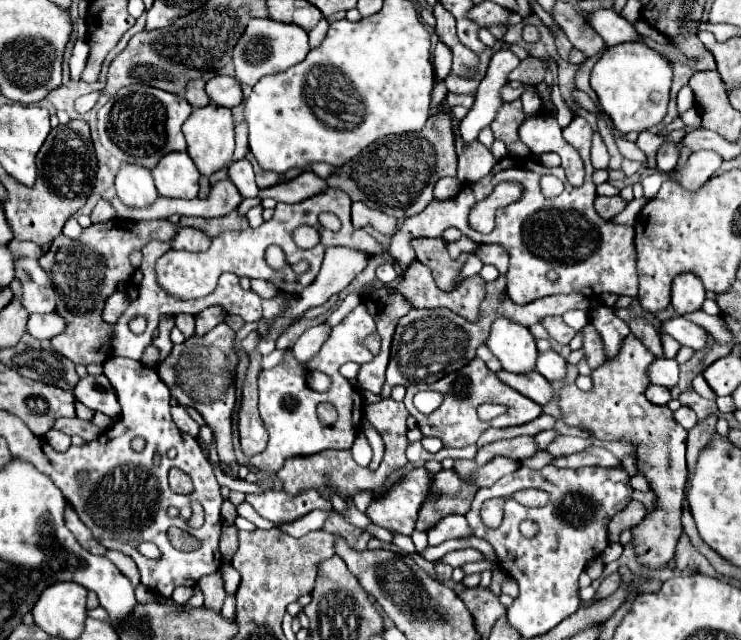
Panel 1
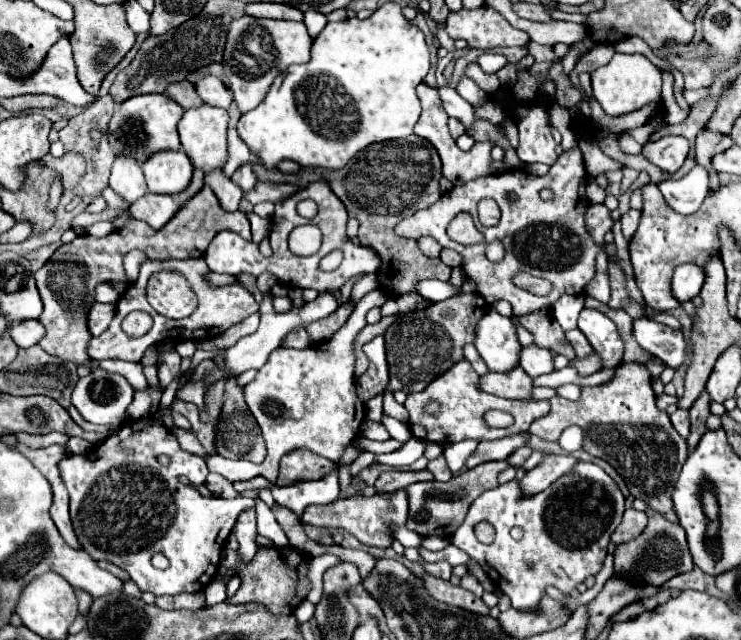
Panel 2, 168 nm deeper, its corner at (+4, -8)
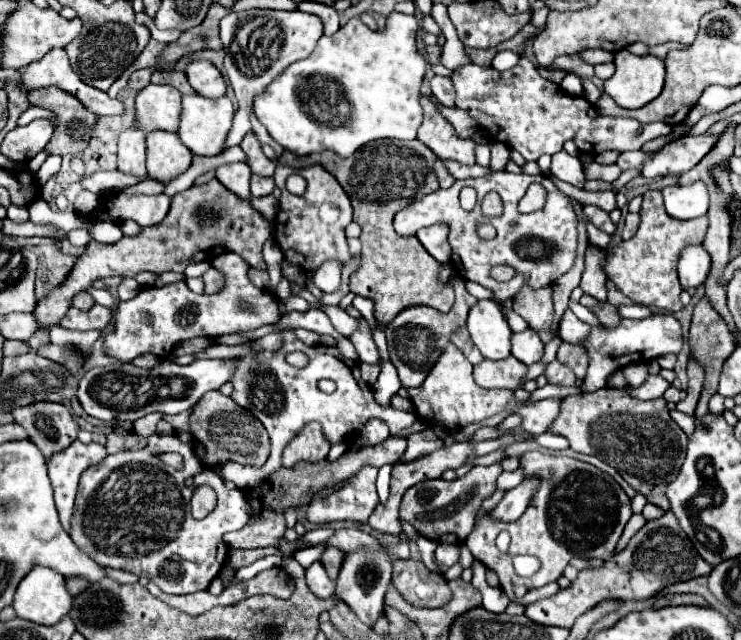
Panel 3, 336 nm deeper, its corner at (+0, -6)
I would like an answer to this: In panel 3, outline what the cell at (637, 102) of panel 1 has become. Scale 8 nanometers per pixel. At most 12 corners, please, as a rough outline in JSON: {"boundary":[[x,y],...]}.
{"boundary":[[615,53],[605,93],[625,109],[659,97],[665,65],[655,55]]}

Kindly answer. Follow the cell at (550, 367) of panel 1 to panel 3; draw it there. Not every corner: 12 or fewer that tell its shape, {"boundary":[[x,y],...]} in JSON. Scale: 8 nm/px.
{"boundary":[[533,329],[513,333],[511,355],[535,365],[543,359],[543,341]]}

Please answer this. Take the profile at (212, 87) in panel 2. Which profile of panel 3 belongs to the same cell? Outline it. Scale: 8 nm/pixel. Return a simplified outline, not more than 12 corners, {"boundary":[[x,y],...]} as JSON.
{"boundary":[[193,61],[187,69],[191,87],[219,99],[227,83],[209,61]]}

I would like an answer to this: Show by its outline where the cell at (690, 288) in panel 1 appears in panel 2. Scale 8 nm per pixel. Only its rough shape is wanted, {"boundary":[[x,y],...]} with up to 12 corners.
{"boundary":[[679,265],[673,275],[677,301],[699,295],[703,267]]}

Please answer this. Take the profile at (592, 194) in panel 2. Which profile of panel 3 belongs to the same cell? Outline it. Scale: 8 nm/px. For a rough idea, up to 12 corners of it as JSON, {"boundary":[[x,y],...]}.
{"boundary":[[550,172],[557,187],[581,205],[597,205],[603,211],[617,207],[613,191],[587,191],[563,183]]}

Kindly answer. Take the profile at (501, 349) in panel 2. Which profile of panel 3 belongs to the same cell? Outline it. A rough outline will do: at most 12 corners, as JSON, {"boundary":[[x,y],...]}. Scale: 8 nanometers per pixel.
{"boundary":[[479,301],[467,319],[485,359],[511,355],[511,327],[495,301]]}

